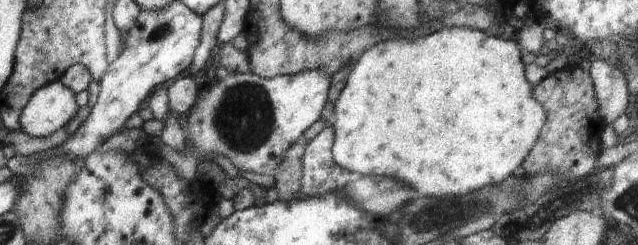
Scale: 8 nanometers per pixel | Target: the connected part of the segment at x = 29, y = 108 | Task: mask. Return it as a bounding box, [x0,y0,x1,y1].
[19,82,79,137]

